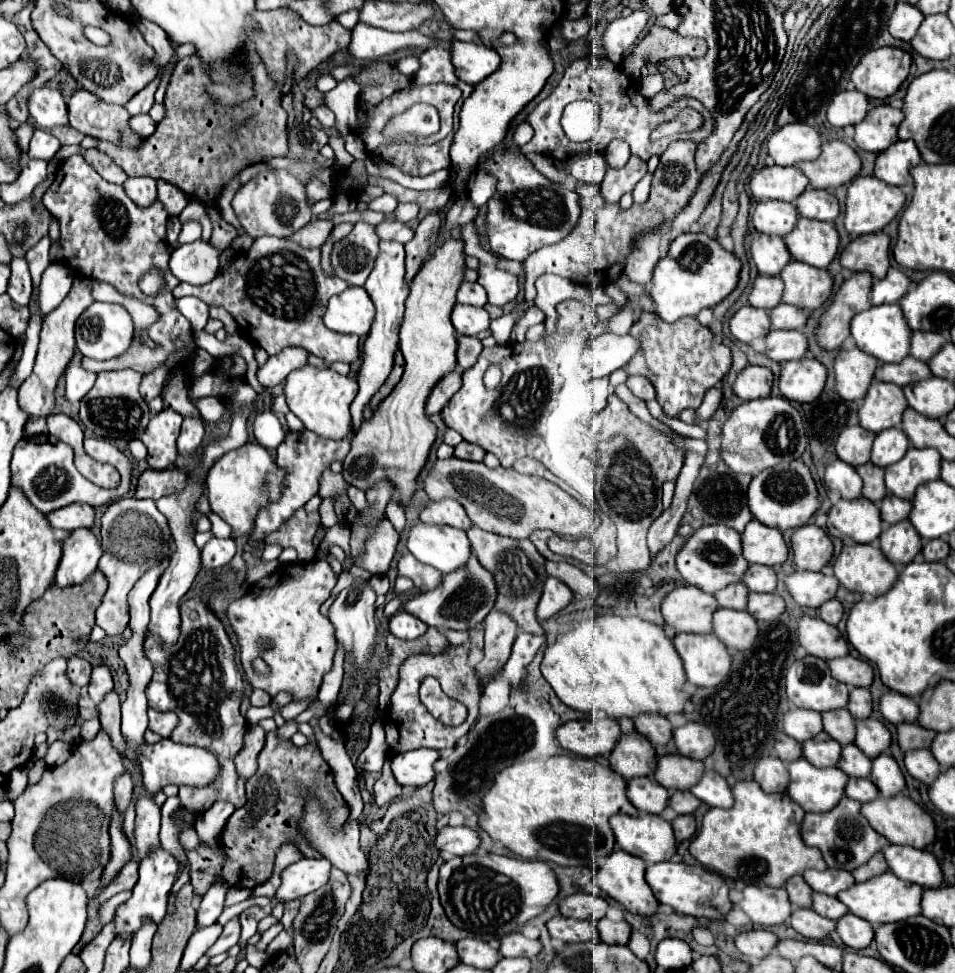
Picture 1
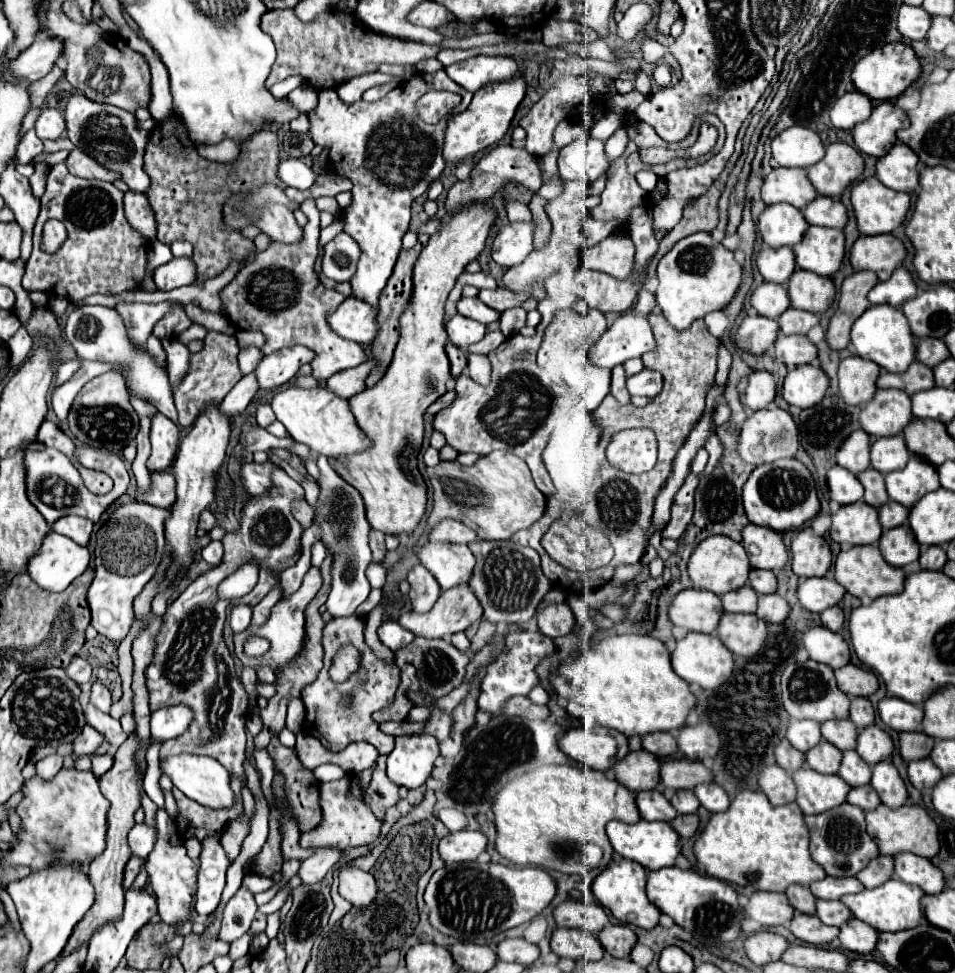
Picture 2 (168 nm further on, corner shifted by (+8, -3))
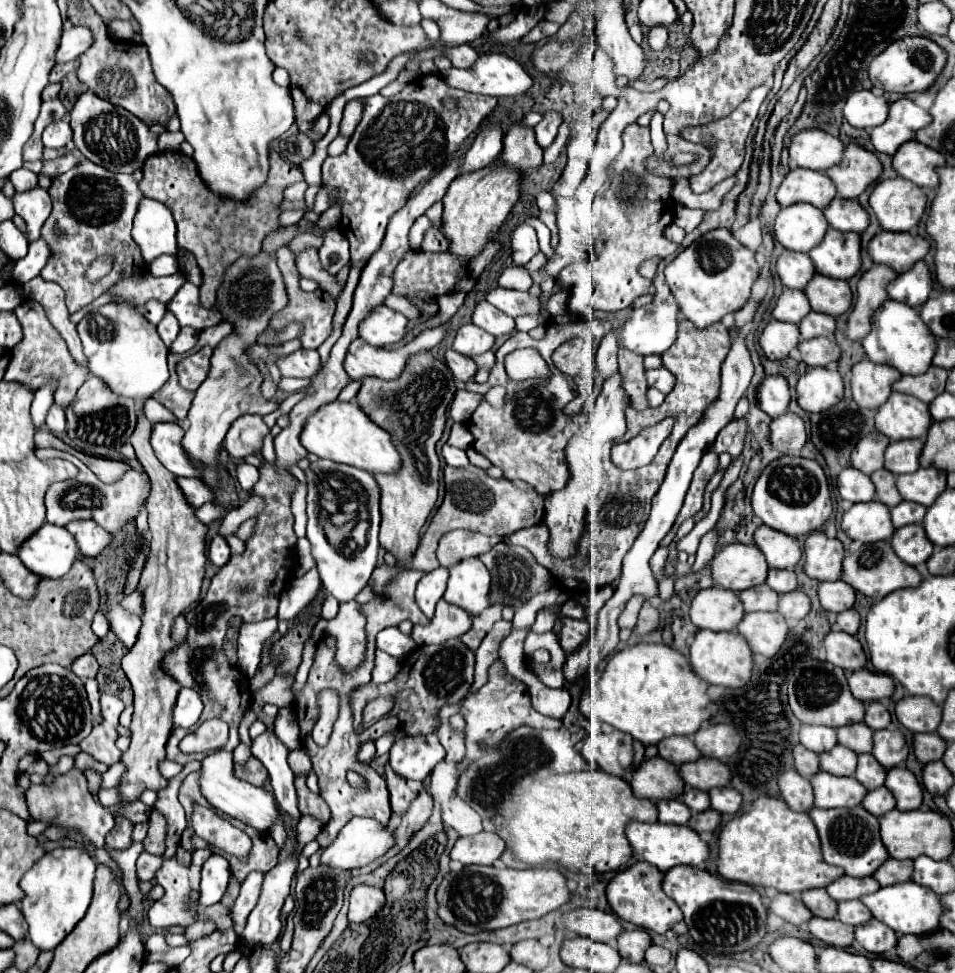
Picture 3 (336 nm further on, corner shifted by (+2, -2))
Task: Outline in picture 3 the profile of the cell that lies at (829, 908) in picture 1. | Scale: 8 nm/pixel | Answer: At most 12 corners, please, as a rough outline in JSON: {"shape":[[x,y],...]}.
{"shape":[[860,900],[838,902],[838,920],[866,924],[870,910]]}

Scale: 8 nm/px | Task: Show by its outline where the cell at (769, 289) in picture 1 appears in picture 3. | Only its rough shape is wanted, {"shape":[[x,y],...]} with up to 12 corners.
{"shape":[[784,288],[772,318],[800,322],[810,312],[802,290]]}

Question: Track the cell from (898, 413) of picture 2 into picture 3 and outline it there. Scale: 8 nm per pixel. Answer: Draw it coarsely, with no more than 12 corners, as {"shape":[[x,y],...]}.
{"shape":[[892,392],[876,430],[892,440],[926,436],[922,400]]}

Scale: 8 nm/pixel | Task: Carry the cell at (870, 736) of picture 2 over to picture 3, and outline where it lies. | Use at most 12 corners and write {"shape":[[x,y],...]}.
{"shape":[[892,730],[874,732],[872,756],[888,770],[902,764],[908,746],[890,746]]}

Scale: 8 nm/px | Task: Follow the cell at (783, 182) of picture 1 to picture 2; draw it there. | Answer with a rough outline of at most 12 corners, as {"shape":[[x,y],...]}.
{"shape":[[774,169],[762,185],[766,205],[804,209],[818,197],[806,169]]}

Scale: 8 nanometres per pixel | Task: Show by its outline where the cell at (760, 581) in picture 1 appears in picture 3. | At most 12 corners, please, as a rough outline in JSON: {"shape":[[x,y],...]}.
{"shape":[[770,570],[766,584],[778,594],[796,588],[792,570]]}

